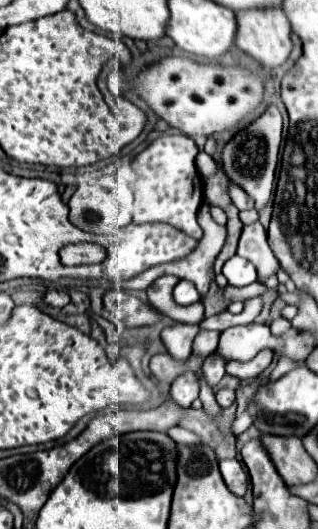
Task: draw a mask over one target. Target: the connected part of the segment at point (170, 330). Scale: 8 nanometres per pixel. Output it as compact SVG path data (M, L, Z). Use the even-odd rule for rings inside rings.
M175 323L171 327L165 327L161 331L161 339L167 347L167 351L179 359L185 361L191 353L191 345L195 335L199 333L199 325L183 325L183 323Z

